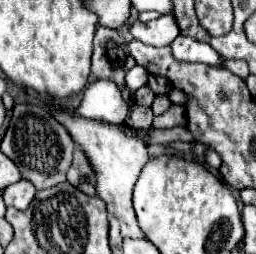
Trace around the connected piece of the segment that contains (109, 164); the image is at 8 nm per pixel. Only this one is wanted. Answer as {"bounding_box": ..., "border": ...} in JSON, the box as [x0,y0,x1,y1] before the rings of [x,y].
{"bounding_box":[54,110,148,238],"border":[[[54,110],[54,118],[60,120],[60,124],[70,132],[72,140],[86,152],[90,164],[96,170],[98,196],[108,204],[108,212],[118,218],[118,222],[122,226],[122,236],[124,238],[146,238],[138,226],[138,220],[136,220],[136,214],[132,208],[132,188],[138,180],[142,166],[148,162],[148,148],[134,138],[126,138],[118,130],[118,126],[112,126],[102,120],[78,118],[78,116],[74,116],[70,112],[62,112],[62,110]]]}

